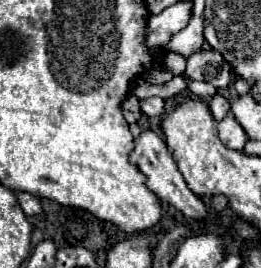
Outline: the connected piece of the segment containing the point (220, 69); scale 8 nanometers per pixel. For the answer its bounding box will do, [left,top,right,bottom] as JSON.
[185,50,235,90]

